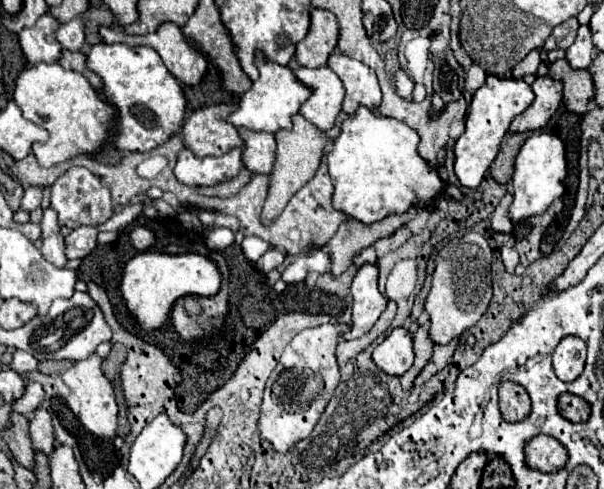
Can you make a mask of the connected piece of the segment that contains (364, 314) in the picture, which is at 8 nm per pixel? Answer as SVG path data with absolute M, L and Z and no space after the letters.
M365 263L353 277L351 283L353 319L351 319L351 329L343 333L343 339L347 341L365 335L387 307L387 299L377 289L377 275L379 275L377 265Z

